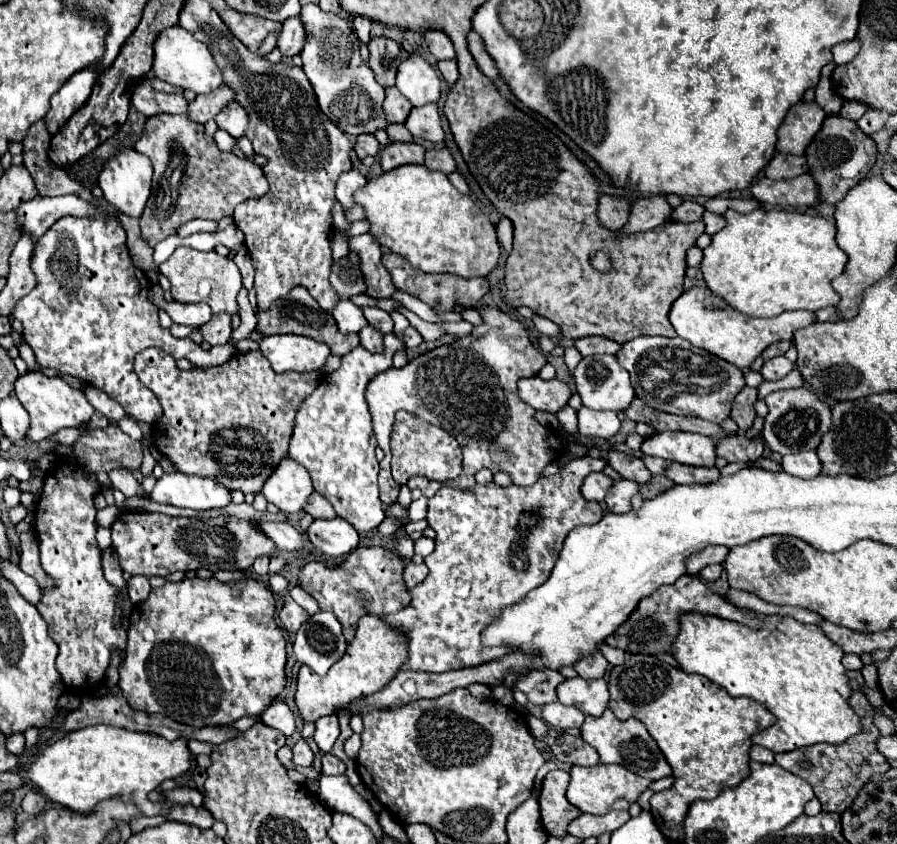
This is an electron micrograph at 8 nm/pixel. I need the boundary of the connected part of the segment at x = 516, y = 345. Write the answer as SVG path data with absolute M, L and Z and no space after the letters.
M495 308L479 312L483 316L483 324L477 326L471 336L435 348L411 360L405 368L387 370L369 382L367 402L373 414L373 430L385 452L379 472L379 492L385 506L391 506L397 500L401 488L393 482L389 468L389 438L399 410L411 412L429 424L443 428L461 444L463 472L459 480L441 484L421 476L409 479L408 487L421 490L425 498L435 496L441 486L471 490L475 486L475 474L481 468L493 468L493 472L505 470L513 476L515 484L531 486L541 478L543 468L555 462L565 450L561 438L547 426L539 424L535 420L535 410L517 394L517 382L525 376L537 376L547 364L545 354L531 344L521 322L511 320Z

